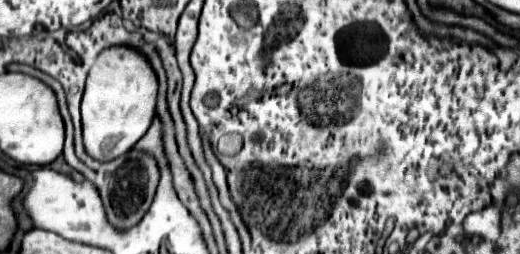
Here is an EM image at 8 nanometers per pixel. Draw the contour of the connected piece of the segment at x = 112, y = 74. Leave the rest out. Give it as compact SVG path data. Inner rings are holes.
M130 46L104 48L88 72L82 98L82 132L86 152L96 160L112 160L128 152L150 128L156 114L156 96L158 78L142 52L136 52Z

